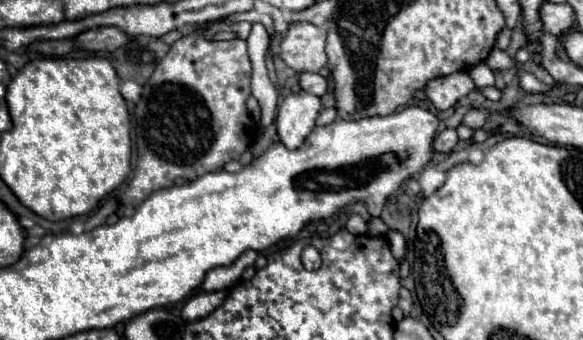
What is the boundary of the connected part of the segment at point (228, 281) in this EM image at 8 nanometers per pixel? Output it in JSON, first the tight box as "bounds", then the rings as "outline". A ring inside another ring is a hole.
{"bounds":[201,250,257,292],"outline":[[[249,250],[249,252],[243,252],[239,256],[239,260],[231,266],[225,266],[225,268],[213,268],[213,272],[209,272],[209,276],[205,278],[201,290],[205,292],[213,292],[213,290],[223,290],[223,288],[229,288],[233,286],[239,278],[241,278],[241,272],[247,268],[247,266],[253,266],[257,258],[257,252]]]}

